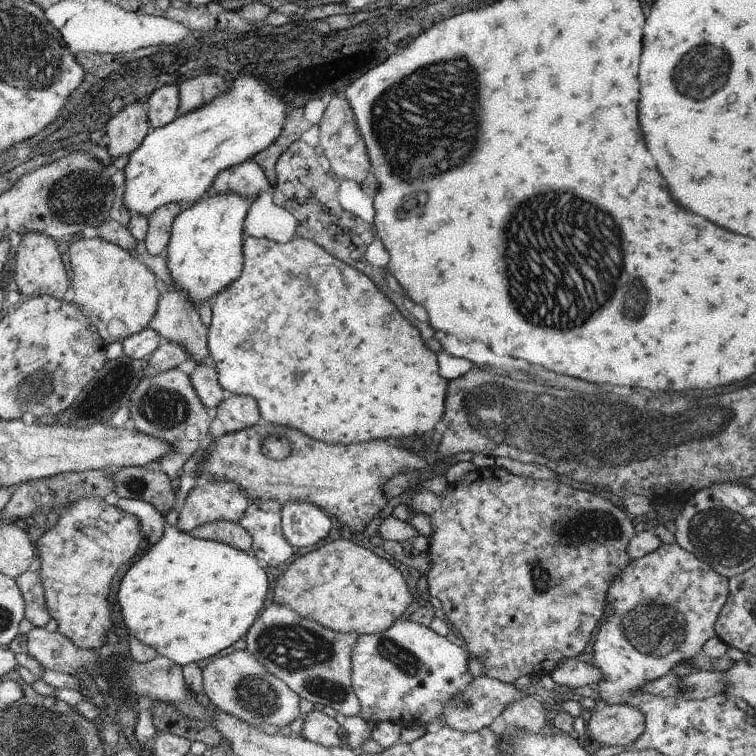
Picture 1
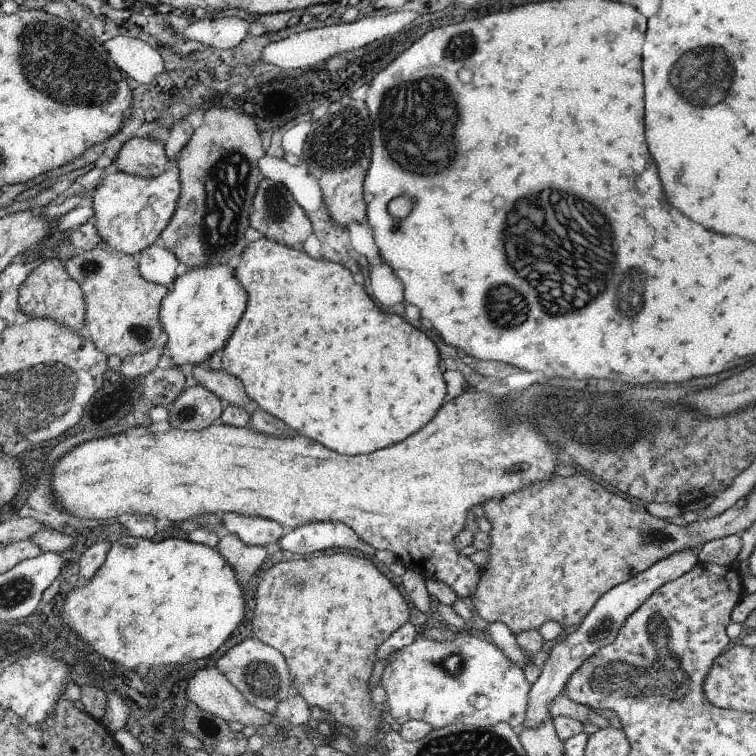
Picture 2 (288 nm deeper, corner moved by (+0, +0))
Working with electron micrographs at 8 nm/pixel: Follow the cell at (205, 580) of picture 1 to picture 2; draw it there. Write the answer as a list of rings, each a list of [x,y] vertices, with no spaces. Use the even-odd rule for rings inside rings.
[[[125,536],[125,538],[119,538],[117,542],[111,544],[107,556],[105,556],[105,562],[101,566],[101,570],[95,572],[93,580],[87,582],[85,586],[81,588],[75,588],[67,594],[67,602],[63,602],[63,610],[59,612],[61,614],[61,628],[65,632],[73,630],[83,642],[89,644],[89,648],[93,648],[93,652],[101,654],[103,658],[107,660],[113,660],[113,662],[121,662],[125,668],[139,668],[139,670],[149,670],[149,666],[157,666],[157,664],[187,664],[187,662],[193,662],[193,660],[201,660],[201,658],[207,658],[211,656],[231,634],[233,630],[243,622],[243,616],[245,616],[245,598],[243,598],[243,586],[239,584],[237,576],[235,576],[235,570],[231,568],[231,564],[211,546],[205,546],[205,544],[195,544],[191,540],[181,540],[181,538],[167,538],[163,542],[149,542],[149,540],[143,540],[143,538],[131,538],[131,536]]]

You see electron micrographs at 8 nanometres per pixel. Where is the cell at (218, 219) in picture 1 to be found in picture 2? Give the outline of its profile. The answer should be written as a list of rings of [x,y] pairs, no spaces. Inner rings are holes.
[[[209,264],[187,270],[173,280],[171,290],[161,300],[159,318],[165,330],[165,346],[171,354],[173,366],[201,364],[207,356],[225,346],[225,340],[233,334],[237,322],[247,308],[247,290],[235,278],[235,264]]]

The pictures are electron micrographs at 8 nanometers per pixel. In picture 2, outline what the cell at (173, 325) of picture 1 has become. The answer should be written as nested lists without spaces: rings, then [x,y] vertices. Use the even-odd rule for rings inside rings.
[[[201,362],[193,366],[191,374],[197,380],[197,386],[203,386],[205,390],[213,392],[223,404],[241,408],[249,400],[241,380],[237,376],[231,376],[225,370],[211,370],[207,362]]]

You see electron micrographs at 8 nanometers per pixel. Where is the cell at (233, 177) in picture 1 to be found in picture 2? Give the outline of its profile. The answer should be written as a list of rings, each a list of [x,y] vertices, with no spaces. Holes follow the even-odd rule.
[[[263,178],[257,184],[257,190],[255,190],[255,196],[253,196],[253,202],[251,202],[249,228],[255,228],[257,232],[261,232],[265,238],[269,238],[273,242],[285,244],[289,248],[299,248],[313,234],[303,212],[305,210],[301,210],[293,202],[293,198],[289,196],[289,192],[283,184],[277,184],[277,182],[271,182],[271,180]]]

